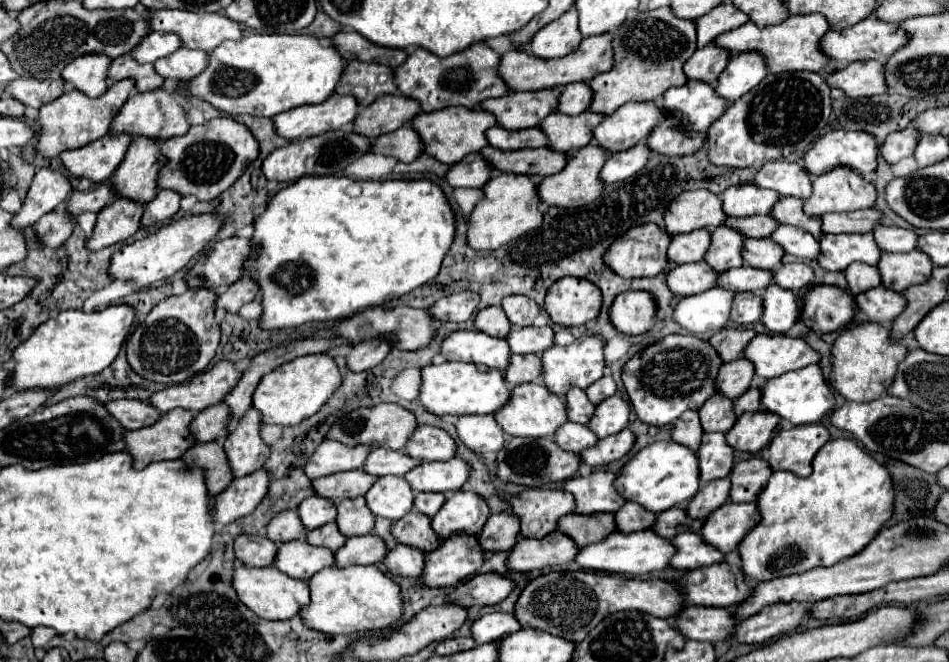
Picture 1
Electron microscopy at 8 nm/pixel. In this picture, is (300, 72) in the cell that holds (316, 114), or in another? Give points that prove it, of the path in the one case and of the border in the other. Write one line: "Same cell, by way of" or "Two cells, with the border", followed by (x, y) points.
Two cells, with the border (271, 119), (273, 117), (279, 116), (281, 113), (302, 106), (318, 105), (319, 103), (326, 101), (331, 95), (334, 95), (334, 93)

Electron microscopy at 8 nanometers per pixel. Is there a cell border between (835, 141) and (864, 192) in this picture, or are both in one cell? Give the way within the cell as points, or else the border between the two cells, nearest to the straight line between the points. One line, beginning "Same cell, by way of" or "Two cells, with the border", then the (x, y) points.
Two cells, with the border (812, 178), (828, 173), (837, 167), (848, 167), (857, 175), (870, 179)

